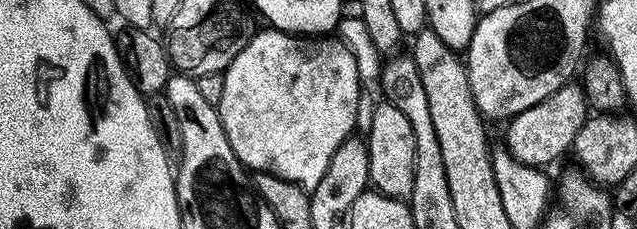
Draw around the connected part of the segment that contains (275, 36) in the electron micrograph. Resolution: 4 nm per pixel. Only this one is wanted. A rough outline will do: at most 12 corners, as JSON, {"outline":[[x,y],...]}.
{"outline":[[256,35],[223,71],[252,172],[318,188],[362,83],[336,36]]}

